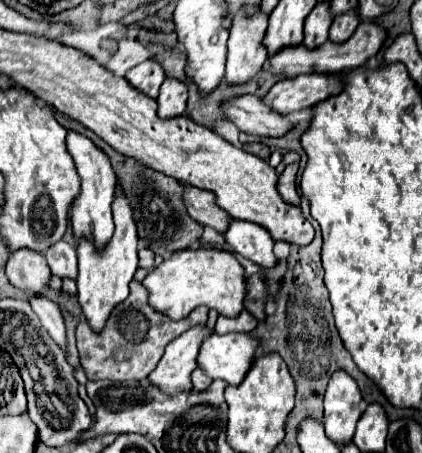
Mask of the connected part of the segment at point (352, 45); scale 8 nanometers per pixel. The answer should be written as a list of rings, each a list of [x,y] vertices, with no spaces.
[[[361,22],[359,28],[355,30],[355,34],[343,42],[343,44],[335,44],[335,42],[325,42],[321,44],[319,48],[315,50],[307,50],[305,46],[295,46],[295,48],[285,48],[281,52],[277,52],[273,58],[271,58],[271,66],[267,66],[269,72],[273,74],[281,74],[281,76],[287,76],[287,78],[293,78],[293,76],[299,76],[299,74],[341,74],[341,72],[349,72],[353,68],[359,68],[363,66],[369,58],[373,58],[383,42],[387,38],[387,30],[375,22]]]

